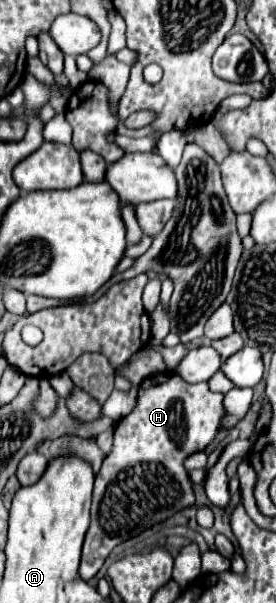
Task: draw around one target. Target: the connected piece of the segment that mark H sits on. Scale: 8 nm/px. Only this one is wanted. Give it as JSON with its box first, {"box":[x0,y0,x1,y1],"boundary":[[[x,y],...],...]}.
{"box":[79,372,223,580],"boundary":[[[173,372],[155,374],[141,382],[137,406],[117,422],[113,450],[95,478],[91,526],[79,566],[83,580],[91,580],[101,570],[117,544],[195,504],[183,460],[215,438],[223,414],[223,394],[211,392],[207,382],[187,384]]]}

